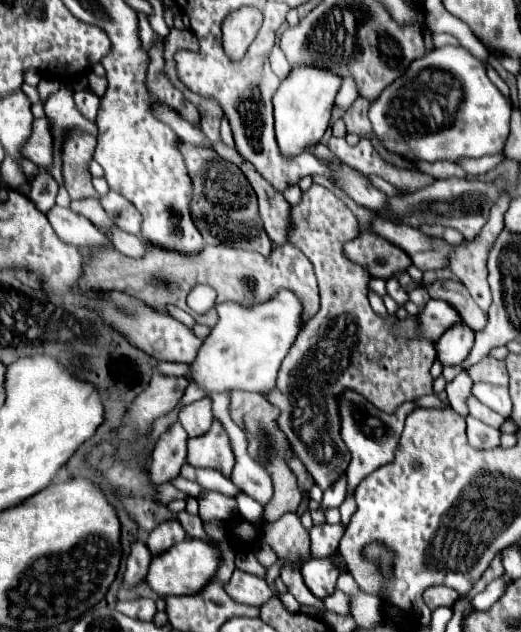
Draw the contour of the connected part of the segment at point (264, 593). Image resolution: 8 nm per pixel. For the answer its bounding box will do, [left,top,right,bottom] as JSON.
[221,570,273,606]

